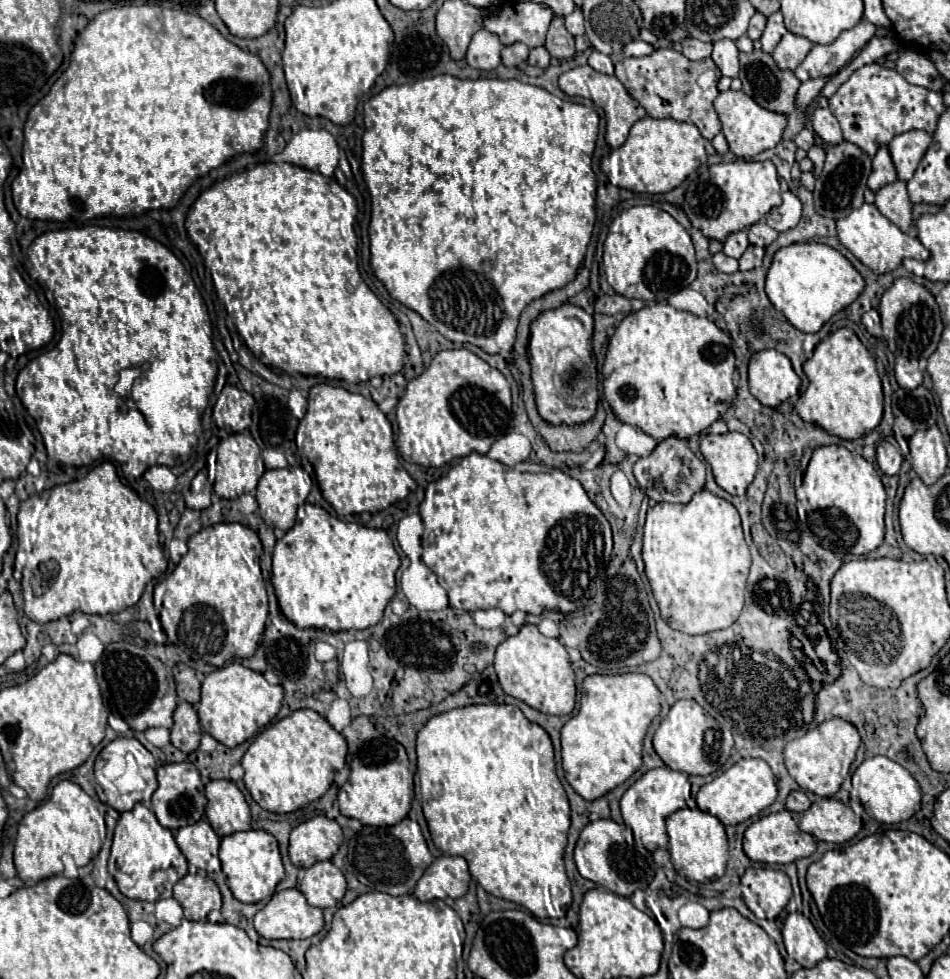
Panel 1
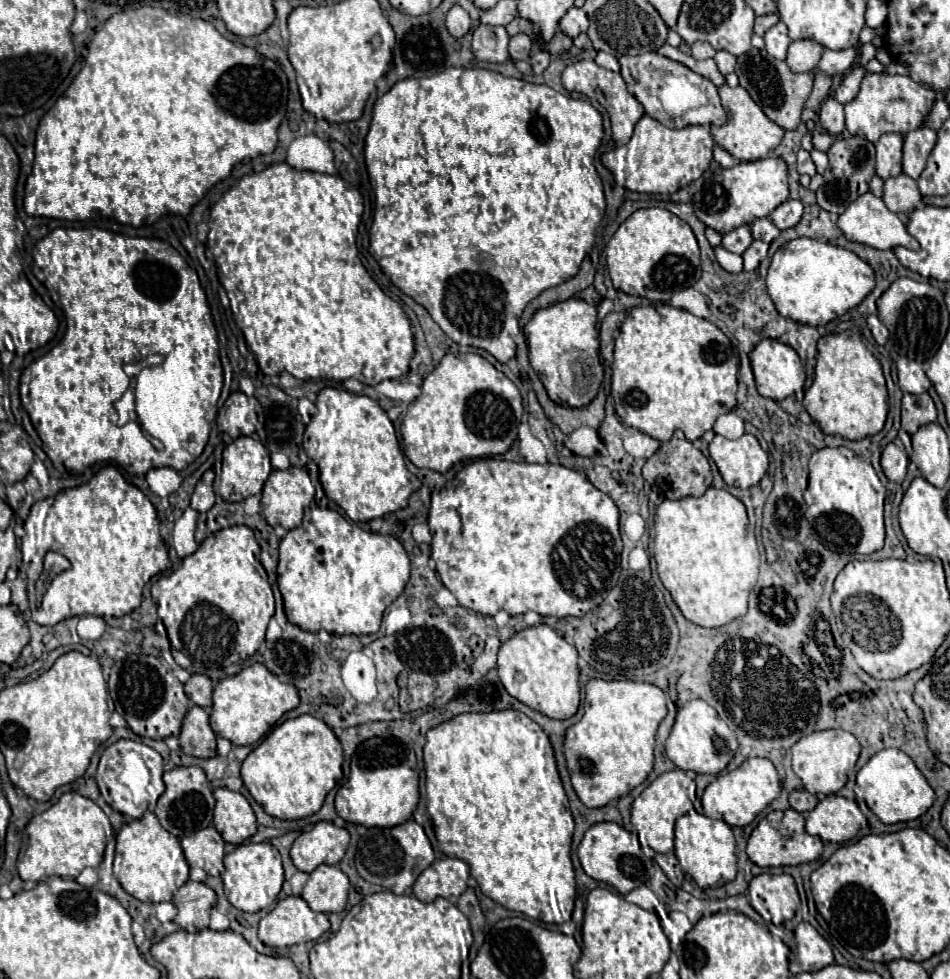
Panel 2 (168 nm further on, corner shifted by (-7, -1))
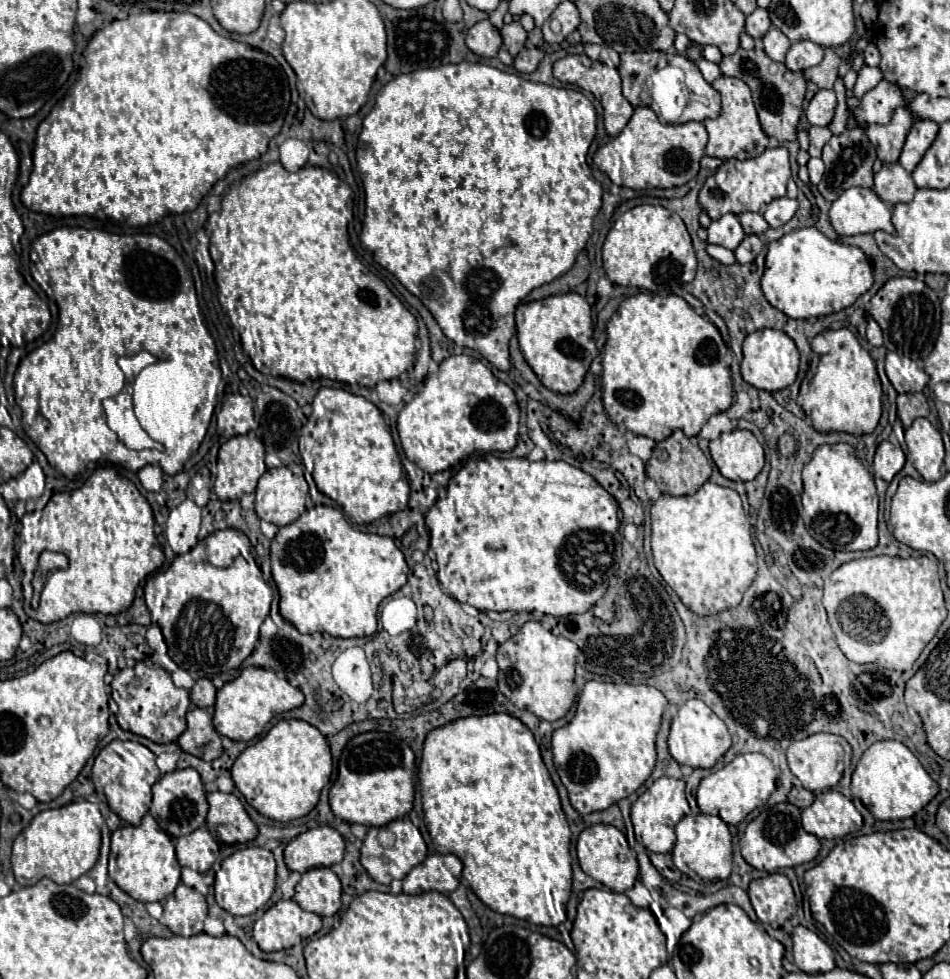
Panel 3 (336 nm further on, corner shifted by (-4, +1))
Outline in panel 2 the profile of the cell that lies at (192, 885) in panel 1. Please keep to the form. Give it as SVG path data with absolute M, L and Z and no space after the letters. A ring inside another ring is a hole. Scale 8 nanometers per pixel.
M186 881L174 895L178 907L176 923L186 931L206 929L210 923L210 909L216 905L216 893L212 887L200 881Z

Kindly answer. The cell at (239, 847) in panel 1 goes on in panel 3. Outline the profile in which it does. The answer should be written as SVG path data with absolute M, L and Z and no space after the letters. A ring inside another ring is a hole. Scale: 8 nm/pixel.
M245 847L223 859L213 883L215 901L231 915L251 915L261 909L275 891L275 859L261 847Z

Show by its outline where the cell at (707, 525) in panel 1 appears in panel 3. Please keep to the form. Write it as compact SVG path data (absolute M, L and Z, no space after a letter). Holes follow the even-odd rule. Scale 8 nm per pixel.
M707 481L691 497L661 495L651 507L651 527L653 563L665 583L679 595L683 605L687 605L697 615L709 615L737 607L741 603L743 593L755 579L757 553L751 539L751 523L743 511L737 491Z

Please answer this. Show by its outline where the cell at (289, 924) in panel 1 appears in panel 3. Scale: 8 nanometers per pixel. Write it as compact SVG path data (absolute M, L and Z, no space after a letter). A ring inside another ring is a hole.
M277 901L255 923L252 937L261 951L289 949L321 929L321 917L303 911L295 901Z

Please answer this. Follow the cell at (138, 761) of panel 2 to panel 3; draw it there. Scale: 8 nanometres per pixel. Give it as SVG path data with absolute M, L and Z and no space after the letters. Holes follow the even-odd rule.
M111 741L107 747L103 747L95 757L91 775L94 785L103 787L111 811L129 825L141 823L141 817L149 811L151 787L157 783L157 779L161 779L161 771L155 765L155 755L141 743L133 741Z

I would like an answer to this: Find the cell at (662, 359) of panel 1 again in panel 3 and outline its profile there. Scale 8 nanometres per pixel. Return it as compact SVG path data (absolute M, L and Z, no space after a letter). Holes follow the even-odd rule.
M639 293L627 297L617 313L607 323L607 343L603 349L603 407L615 425L625 427L631 433L649 437L653 441L665 441L675 429L681 429L687 437L697 437L701 427L711 415L729 409L733 401L733 385L729 365L725 361L727 345L719 329L677 295L651 295Z

